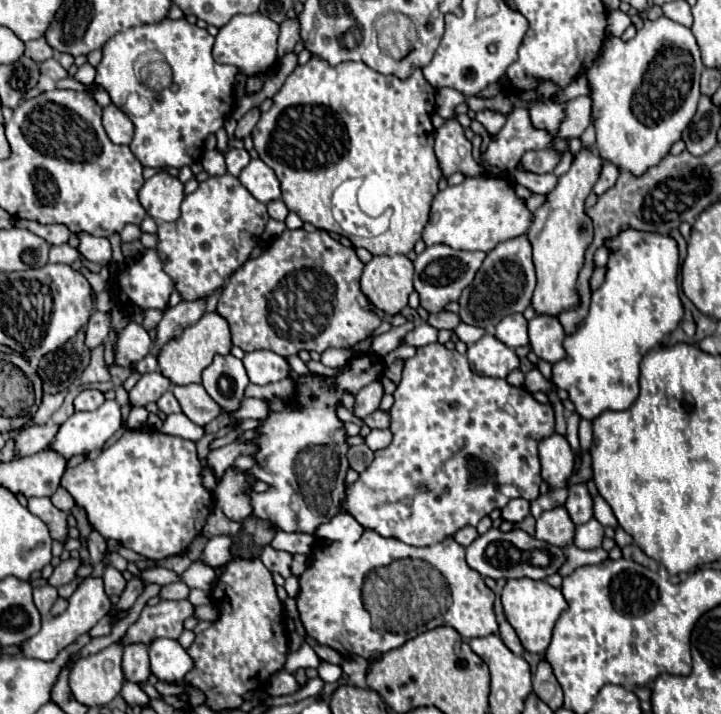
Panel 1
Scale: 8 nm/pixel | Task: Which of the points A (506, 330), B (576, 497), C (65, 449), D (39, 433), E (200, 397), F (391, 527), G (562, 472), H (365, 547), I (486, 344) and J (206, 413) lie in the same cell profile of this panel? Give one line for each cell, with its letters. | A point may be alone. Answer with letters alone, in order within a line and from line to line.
A
B
C
D
E J
F
G
H
I

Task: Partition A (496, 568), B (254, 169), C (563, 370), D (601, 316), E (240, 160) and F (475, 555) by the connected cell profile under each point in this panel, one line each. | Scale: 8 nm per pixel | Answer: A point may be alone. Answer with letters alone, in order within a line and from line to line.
A F
B
C D
E

